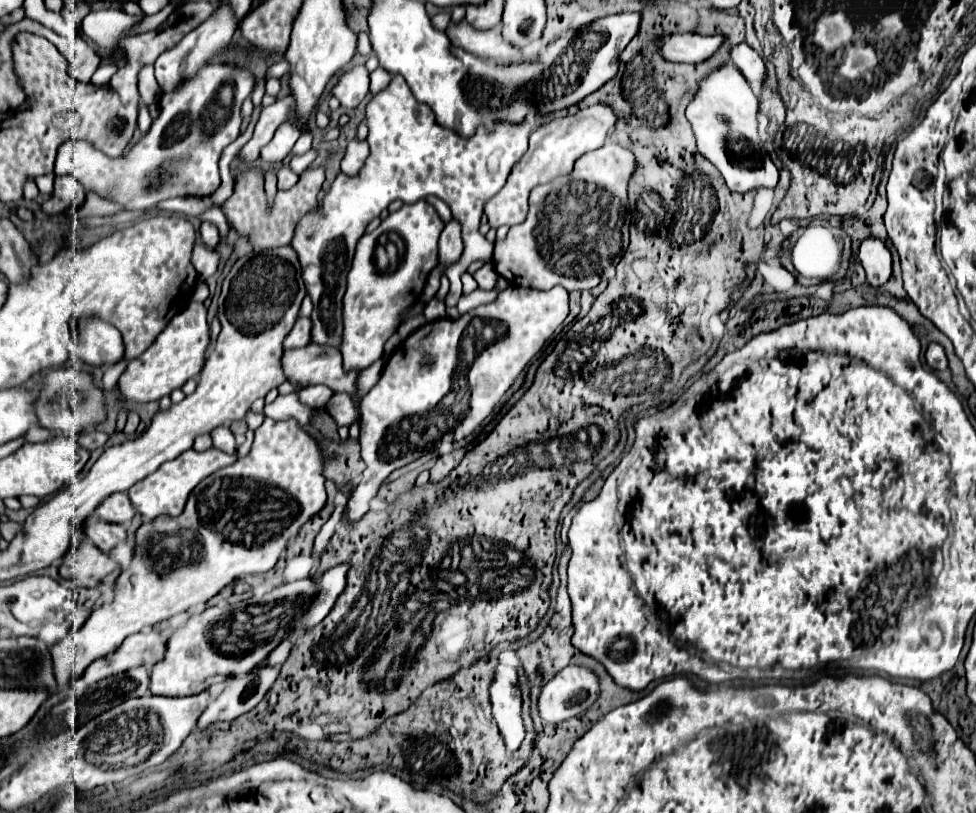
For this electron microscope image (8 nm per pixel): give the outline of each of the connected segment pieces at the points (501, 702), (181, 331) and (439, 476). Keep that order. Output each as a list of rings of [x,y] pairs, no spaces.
[[[502,650],[498,654],[496,676],[490,686],[490,702],[492,712],[498,722],[498,728],[504,736],[506,748],[516,752],[522,746],[526,736],[526,728],[522,722],[522,690],[516,668],[512,668],[507,656],[510,650]]]
[[[190,302],[186,310],[176,314],[166,330],[152,342],[152,346],[140,356],[128,362],[126,370],[118,378],[118,392],[122,404],[142,404],[142,402],[156,402],[162,396],[170,396],[174,390],[182,388],[186,380],[200,374],[204,366],[206,348],[210,342],[208,336],[210,328],[206,322],[206,306],[200,302]]]
[[[454,450],[450,454],[444,454],[438,458],[438,462],[434,464],[434,468],[430,470],[430,482],[442,482],[462,460],[464,450]]]

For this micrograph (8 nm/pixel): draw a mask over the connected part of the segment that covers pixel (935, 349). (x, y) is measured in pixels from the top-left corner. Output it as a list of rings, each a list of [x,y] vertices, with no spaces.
[[[930,344],[925,354],[926,365],[930,366],[933,371],[944,371],[948,366],[948,360],[946,360],[946,354],[944,354],[944,348],[940,344]]]

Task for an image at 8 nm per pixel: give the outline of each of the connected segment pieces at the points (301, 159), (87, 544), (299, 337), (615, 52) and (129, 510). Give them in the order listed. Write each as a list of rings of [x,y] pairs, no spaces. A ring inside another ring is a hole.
[[[310,150],[310,152],[304,154],[304,156],[296,156],[296,158],[292,158],[290,168],[292,168],[296,174],[302,174],[302,172],[304,172],[312,162],[314,162],[314,158],[316,158],[316,152]]]
[[[86,538],[80,542],[80,546],[72,546],[64,556],[60,574],[68,580],[74,580],[76,586],[96,588],[116,568],[118,564]]]
[[[300,316],[298,322],[294,324],[294,328],[290,330],[290,334],[286,336],[286,340],[284,340],[284,348],[290,350],[290,348],[300,348],[300,346],[310,344],[310,330],[312,330],[312,322],[310,322],[310,318]]]
[[[616,14],[616,16],[606,16],[602,20],[596,20],[590,24],[590,30],[594,30],[596,34],[602,34],[604,36],[604,42],[602,46],[592,54],[592,58],[586,62],[586,66],[582,66],[582,82],[578,86],[574,86],[574,90],[570,90],[570,94],[566,94],[566,98],[554,100],[550,102],[550,108],[544,108],[548,110],[548,114],[552,112],[558,112],[558,110],[564,110],[564,108],[570,108],[570,106],[576,106],[580,100],[584,100],[588,94],[596,92],[598,88],[602,88],[608,80],[612,80],[616,74],[618,74],[618,62],[620,62],[620,56],[624,52],[624,48],[628,46],[628,42],[636,36],[638,32],[638,24],[640,24],[640,14]]]
[[[112,494],[110,498],[104,500],[104,504],[96,510],[96,516],[102,518],[104,522],[114,522],[114,524],[124,524],[130,522],[134,516],[132,502],[128,494]]]

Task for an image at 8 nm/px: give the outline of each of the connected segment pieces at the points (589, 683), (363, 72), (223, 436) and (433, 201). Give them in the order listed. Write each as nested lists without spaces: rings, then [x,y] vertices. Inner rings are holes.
[[[566,666],[544,688],[538,698],[540,716],[548,722],[564,722],[582,714],[600,694],[600,678],[586,666]]]
[[[356,66],[352,70],[346,70],[338,84],[334,86],[334,96],[340,100],[340,104],[348,110],[354,110],[362,100],[368,96],[368,70],[364,66]]]
[[[218,426],[218,430],[210,432],[210,436],[212,436],[214,448],[228,452],[228,454],[236,454],[236,442],[234,442],[234,436],[232,436],[228,426]]]
[[[428,196],[426,200],[436,209],[437,213],[445,224],[447,224],[452,219],[451,211],[445,202],[439,198],[436,198],[435,196]]]

